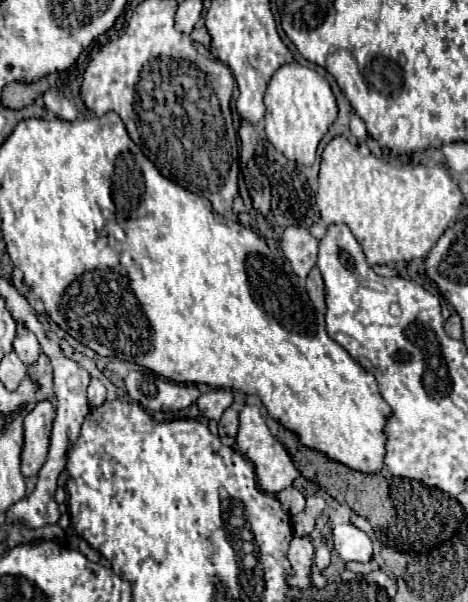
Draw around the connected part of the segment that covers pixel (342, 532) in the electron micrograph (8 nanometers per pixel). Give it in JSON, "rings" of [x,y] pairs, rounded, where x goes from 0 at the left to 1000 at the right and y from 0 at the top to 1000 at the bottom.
{"rings":[[[733,869],[712,875],[712,909],[733,932],[788,935],[797,925],[793,895],[784,885],[763,879],[754,869]]]}

